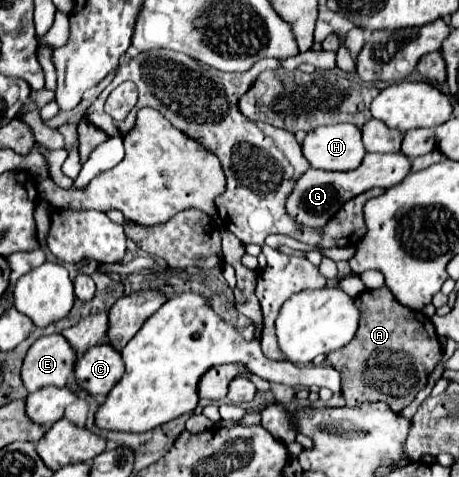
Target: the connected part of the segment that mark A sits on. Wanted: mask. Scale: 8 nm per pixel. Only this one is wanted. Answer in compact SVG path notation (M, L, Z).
M387 287L367 289L355 299L361 309L359 331L355 339L345 347L327 355L327 361L343 375L343 397L349 407L357 403L387 403L395 413L401 413L427 385L431 371L443 359L443 351L435 329L427 315L419 311L411 311L395 297Z

